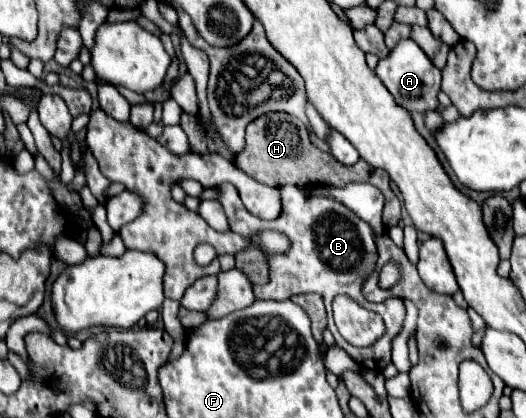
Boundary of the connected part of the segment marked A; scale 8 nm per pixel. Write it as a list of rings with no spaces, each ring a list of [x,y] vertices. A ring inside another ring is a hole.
[[[400,40],[386,58],[382,58],[376,66],[376,76],[394,96],[396,104],[410,112],[428,112],[438,108],[438,92],[440,92],[440,70],[430,62],[424,50],[414,40]]]

